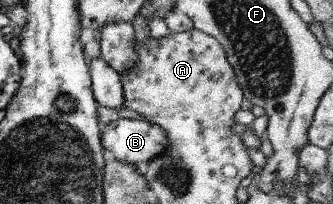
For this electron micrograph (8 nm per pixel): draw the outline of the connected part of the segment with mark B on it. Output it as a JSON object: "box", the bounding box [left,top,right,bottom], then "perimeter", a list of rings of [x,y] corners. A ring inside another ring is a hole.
{"box":[100,119,166,167],"perimeter":[[[117,119],[100,129],[100,144],[116,161],[143,167],[166,148],[160,126],[137,119]]]}

